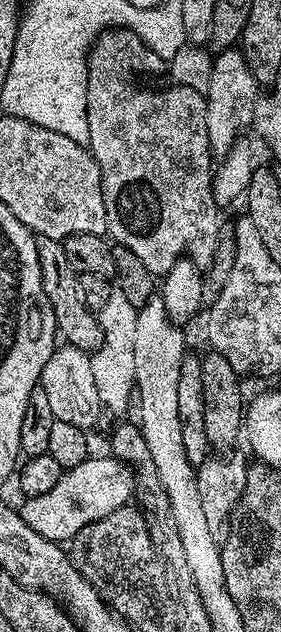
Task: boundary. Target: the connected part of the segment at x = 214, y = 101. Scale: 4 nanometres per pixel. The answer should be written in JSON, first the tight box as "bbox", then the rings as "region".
{"bbox":[205,46,261,157],"region":[[[238,46],[227,47],[214,56],[211,64],[211,76],[205,92],[207,112],[205,113],[205,129],[211,154],[222,157],[236,146],[239,134],[250,128],[257,119],[257,104],[260,102],[261,84],[253,77],[249,65],[245,61],[242,50]]]}

